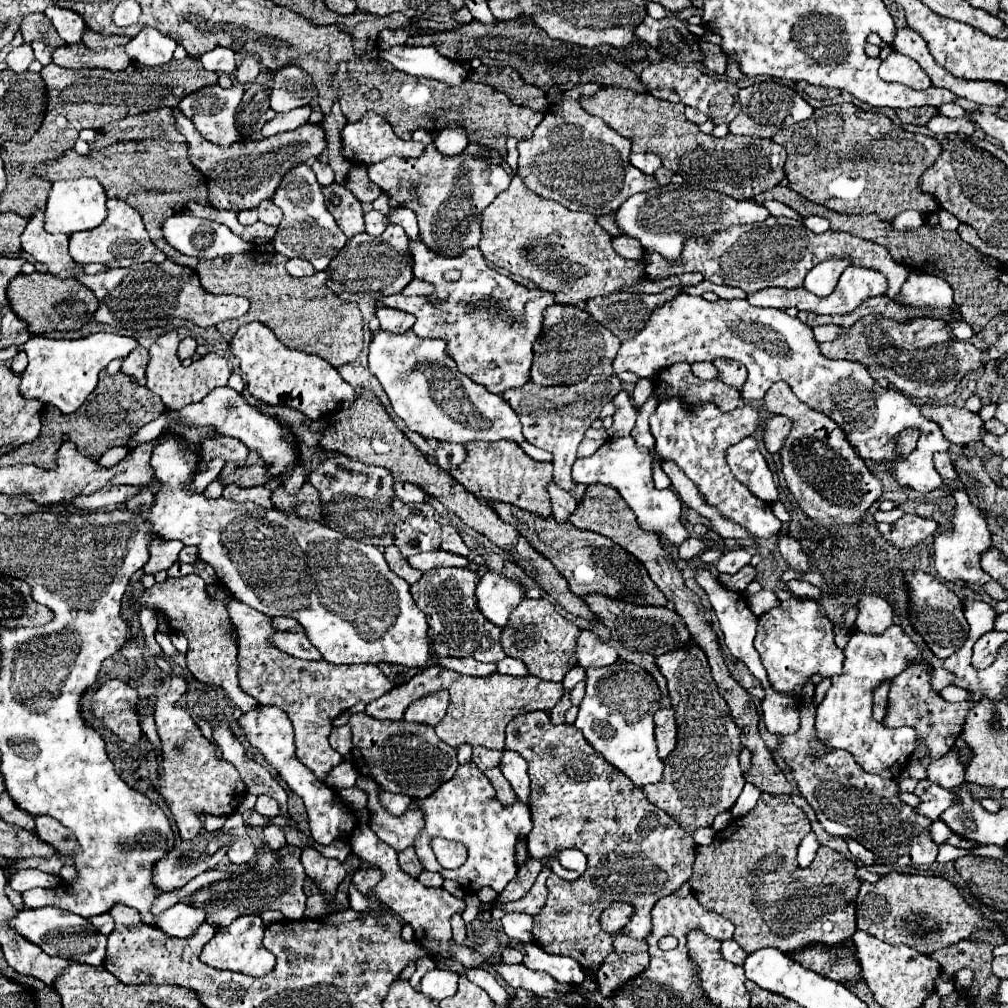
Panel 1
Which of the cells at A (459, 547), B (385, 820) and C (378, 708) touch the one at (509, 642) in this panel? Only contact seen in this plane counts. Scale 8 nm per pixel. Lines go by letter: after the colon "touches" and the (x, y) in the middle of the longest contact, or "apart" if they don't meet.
A: apart
B: apart
C: touches (543, 678)

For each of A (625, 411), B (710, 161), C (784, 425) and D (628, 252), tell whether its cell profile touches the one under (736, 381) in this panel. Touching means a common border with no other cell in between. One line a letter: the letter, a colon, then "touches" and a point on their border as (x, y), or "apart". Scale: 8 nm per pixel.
A: apart
B: apart
C: apart
D: apart

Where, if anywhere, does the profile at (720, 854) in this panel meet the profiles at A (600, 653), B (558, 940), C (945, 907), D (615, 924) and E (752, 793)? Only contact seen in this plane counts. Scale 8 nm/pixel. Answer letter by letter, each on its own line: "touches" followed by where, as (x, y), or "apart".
A: apart
B: touches (694, 863)
C: touches (855, 906)
D: apart
E: touches (751, 808)

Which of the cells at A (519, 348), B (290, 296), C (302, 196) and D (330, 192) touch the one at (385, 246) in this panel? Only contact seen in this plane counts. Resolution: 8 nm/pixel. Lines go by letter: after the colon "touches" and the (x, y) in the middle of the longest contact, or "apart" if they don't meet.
A: touches (409, 244)
B: touches (335, 292)
C: touches (336, 255)
D: touches (356, 234)

